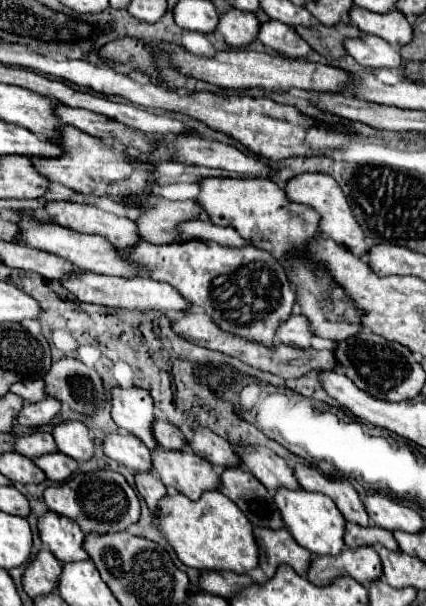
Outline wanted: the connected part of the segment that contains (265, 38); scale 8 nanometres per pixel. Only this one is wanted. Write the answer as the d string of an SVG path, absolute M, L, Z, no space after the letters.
M281 21L263 23L261 31L259 31L259 41L265 47L269 47L289 59L303 59L311 51L311 47L297 35L297 31L293 31L293 27L285 25Z

